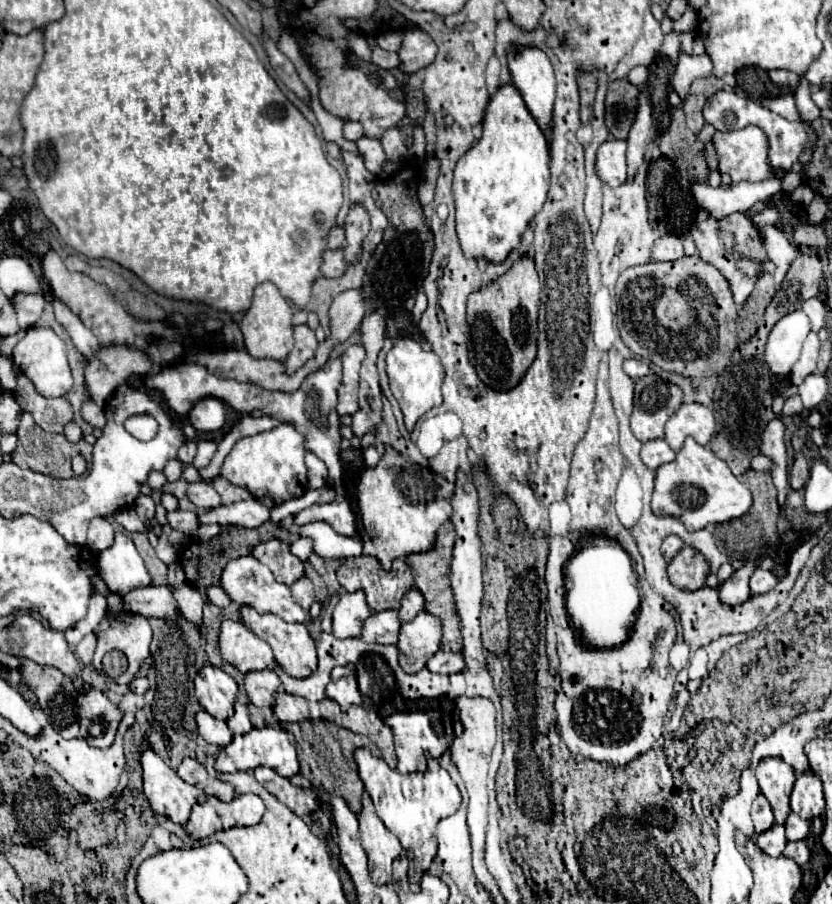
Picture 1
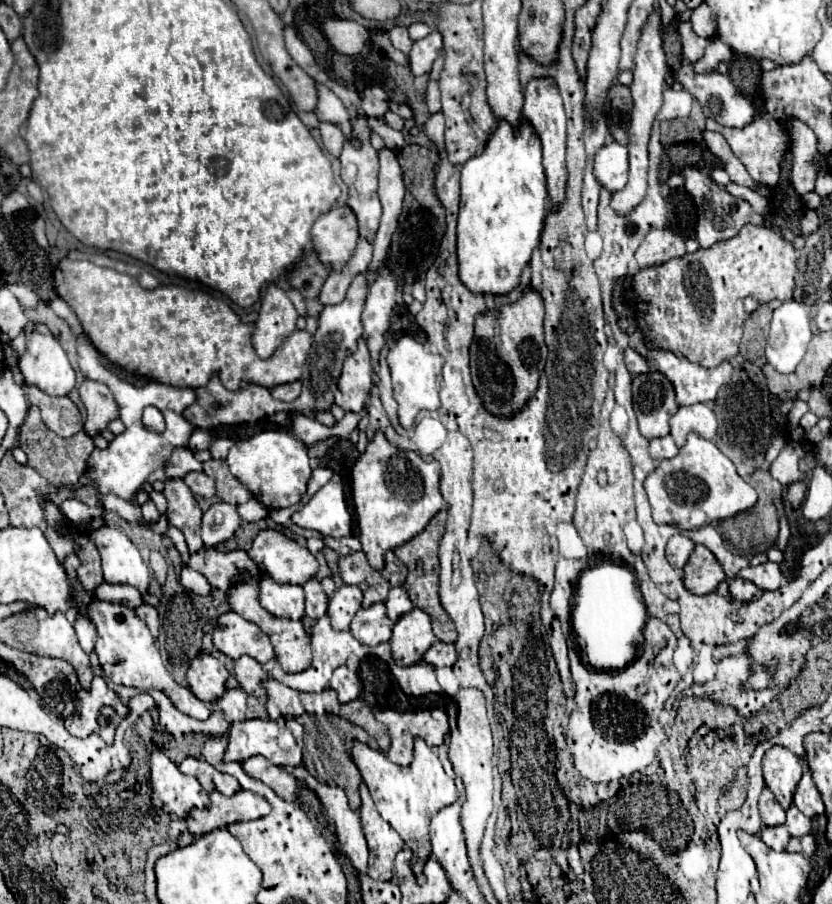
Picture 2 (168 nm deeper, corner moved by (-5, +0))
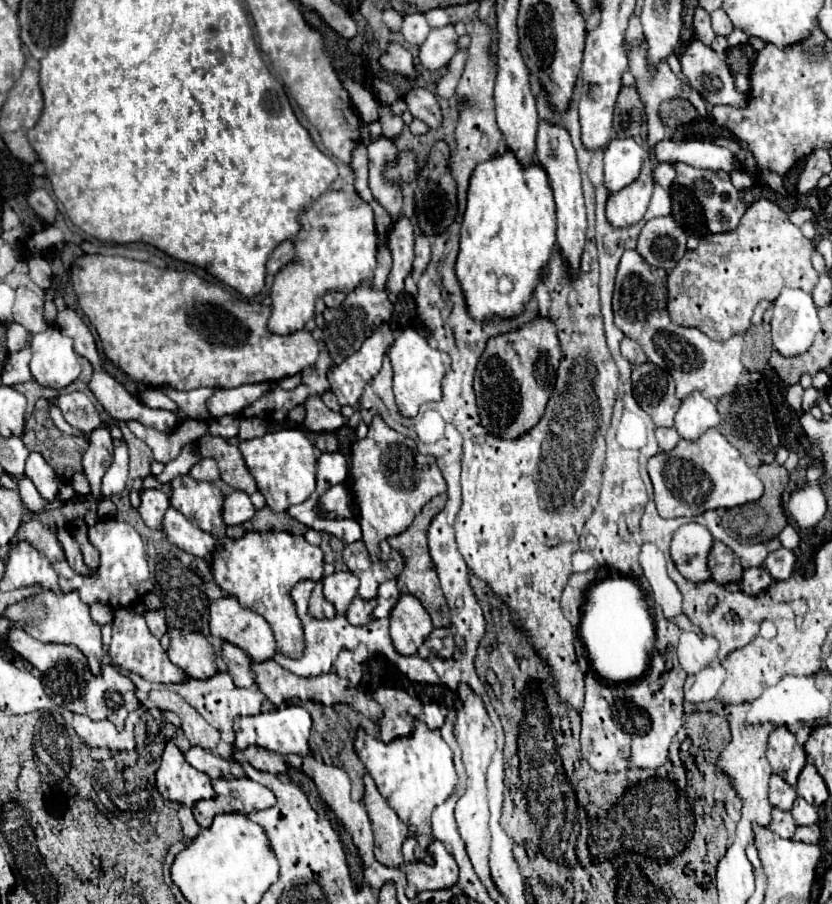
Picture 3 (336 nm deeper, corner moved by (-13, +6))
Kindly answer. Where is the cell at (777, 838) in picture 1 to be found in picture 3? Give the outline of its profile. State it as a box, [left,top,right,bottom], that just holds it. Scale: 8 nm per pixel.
[770,809,796,839]

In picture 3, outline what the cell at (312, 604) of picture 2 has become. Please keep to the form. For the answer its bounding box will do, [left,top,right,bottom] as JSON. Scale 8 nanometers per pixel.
[308,581,336,619]

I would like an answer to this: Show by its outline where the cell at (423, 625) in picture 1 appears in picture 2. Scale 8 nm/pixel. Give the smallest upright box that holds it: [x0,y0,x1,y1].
[390,607,436,667]

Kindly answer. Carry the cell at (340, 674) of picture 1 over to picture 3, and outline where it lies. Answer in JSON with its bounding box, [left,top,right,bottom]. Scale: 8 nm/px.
[334,649,362,687]

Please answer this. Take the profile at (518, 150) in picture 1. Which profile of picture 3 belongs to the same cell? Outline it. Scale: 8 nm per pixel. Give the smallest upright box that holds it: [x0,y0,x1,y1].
[456,149,556,319]

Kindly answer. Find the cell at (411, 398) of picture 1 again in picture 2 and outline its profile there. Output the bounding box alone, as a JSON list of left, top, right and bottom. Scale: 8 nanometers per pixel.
[388,337,444,429]

